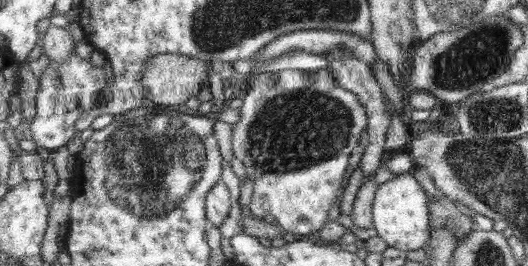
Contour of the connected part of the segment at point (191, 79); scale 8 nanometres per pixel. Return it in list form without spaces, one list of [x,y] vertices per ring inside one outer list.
[[[157,54],[145,64],[145,72],[141,74],[141,85],[146,92],[152,94],[152,101],[159,105],[181,105],[193,96],[197,96],[201,83],[209,79],[209,61],[177,54]]]

